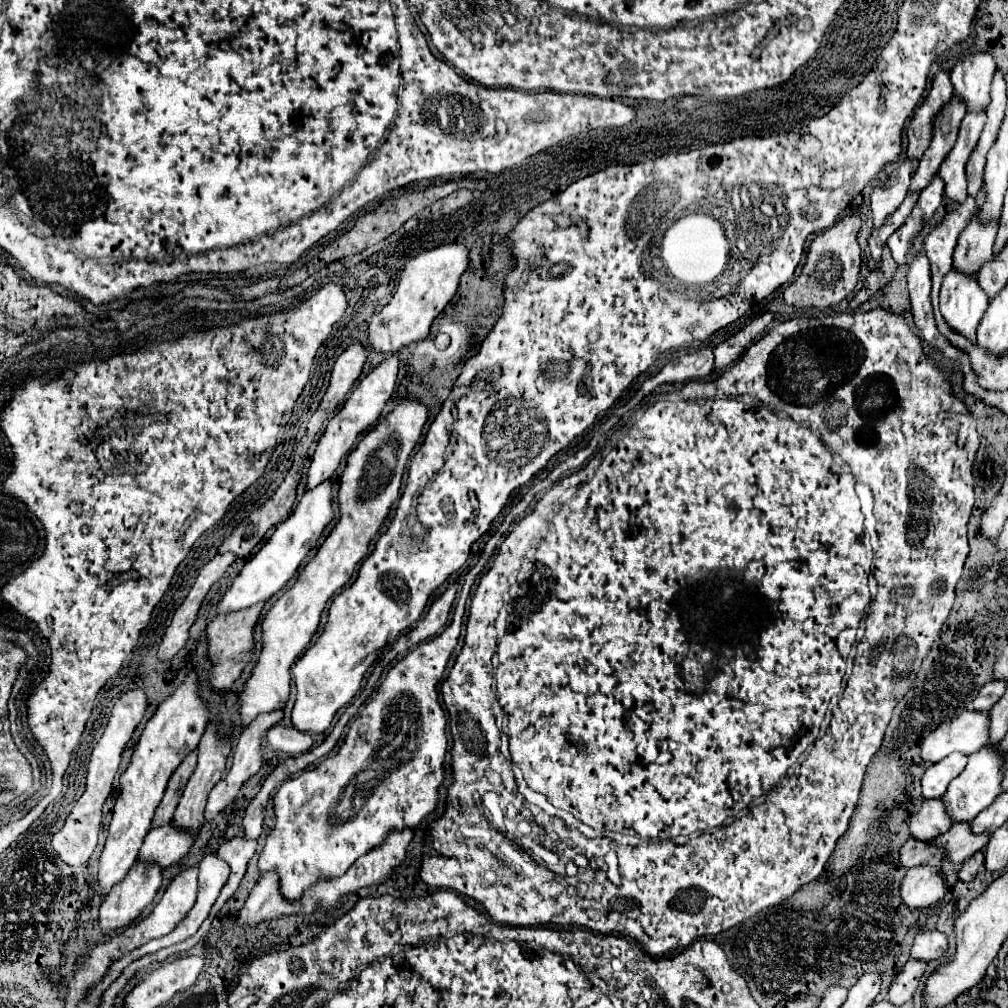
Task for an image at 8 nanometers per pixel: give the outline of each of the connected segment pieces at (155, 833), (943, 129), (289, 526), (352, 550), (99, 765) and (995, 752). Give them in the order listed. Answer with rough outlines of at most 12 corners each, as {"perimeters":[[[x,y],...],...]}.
{"perimeters":[[[171,824],[145,836],[137,860],[167,870],[191,848]],[[959,98],[943,108],[909,192],[921,192],[957,140],[965,112]],[[331,482],[245,562],[217,614],[267,602],[333,520]],[[427,408],[349,454],[339,520],[263,618],[241,728],[289,700],[291,666],[399,498]],[[143,690],[115,702],[91,752],[87,790],[51,840],[57,858],[83,866],[97,846],[101,806],[121,752],[141,722]],[[999,744],[971,754],[943,796],[953,822],[971,822],[1003,792]]]}

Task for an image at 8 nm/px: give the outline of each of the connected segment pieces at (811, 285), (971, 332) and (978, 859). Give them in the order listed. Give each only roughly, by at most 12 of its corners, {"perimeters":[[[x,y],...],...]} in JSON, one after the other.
{"perimeters":[[[845,216],[811,242],[793,308],[831,308],[853,294],[861,218]],[[951,270],[941,314],[953,332],[977,342],[989,306],[977,280]],[[983,852],[975,854],[959,870],[959,880],[971,882],[983,866]]]}

